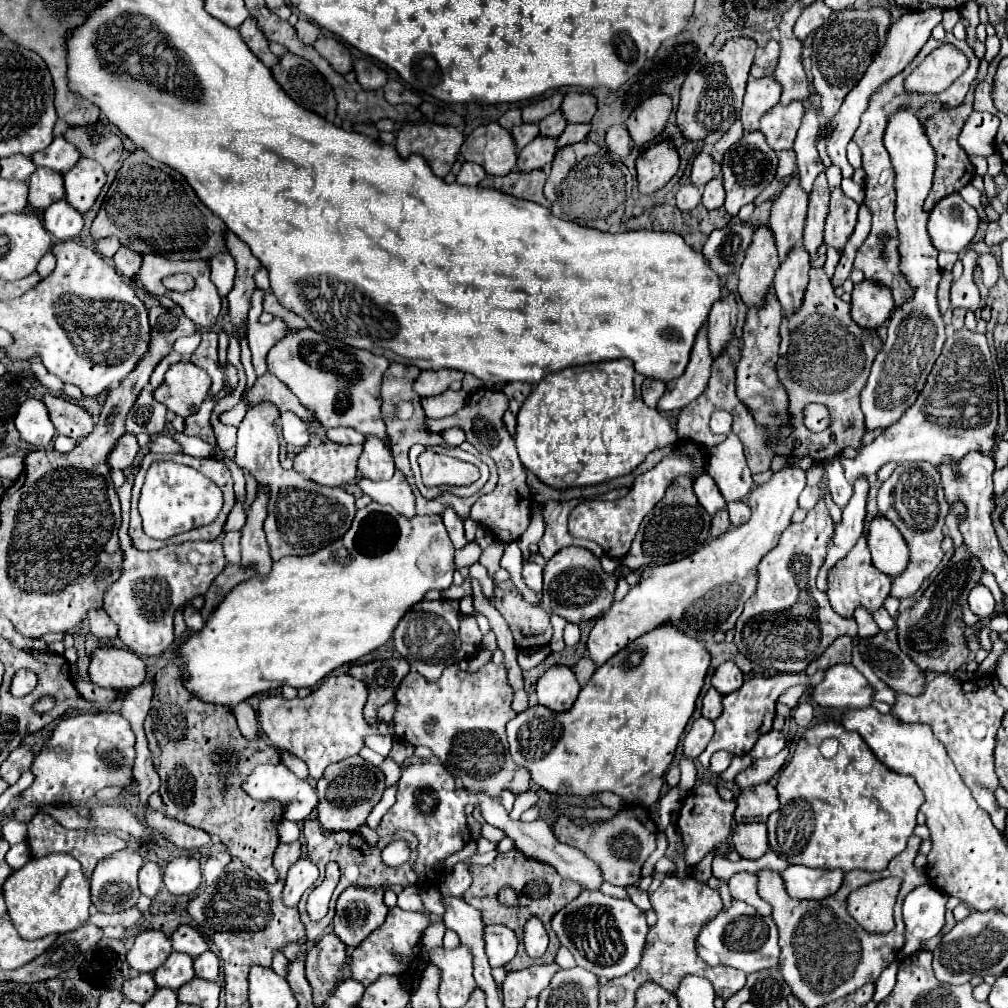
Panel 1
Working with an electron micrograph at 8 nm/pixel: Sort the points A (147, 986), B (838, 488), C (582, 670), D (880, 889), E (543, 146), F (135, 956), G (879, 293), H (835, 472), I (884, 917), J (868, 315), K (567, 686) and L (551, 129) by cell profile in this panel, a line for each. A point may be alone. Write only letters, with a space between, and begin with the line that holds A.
A
B H
C
D I
E
F
G J
K
L

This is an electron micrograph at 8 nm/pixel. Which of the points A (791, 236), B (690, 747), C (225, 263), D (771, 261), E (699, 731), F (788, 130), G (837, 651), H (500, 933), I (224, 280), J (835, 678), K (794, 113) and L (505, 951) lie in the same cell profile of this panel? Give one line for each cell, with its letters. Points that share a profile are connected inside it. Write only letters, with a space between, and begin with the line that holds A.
A
B E
C I
D
F K
G
H L
J

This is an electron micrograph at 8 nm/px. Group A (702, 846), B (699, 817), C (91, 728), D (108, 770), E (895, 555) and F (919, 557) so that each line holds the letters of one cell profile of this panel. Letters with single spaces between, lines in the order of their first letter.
A B
C D
E
F

